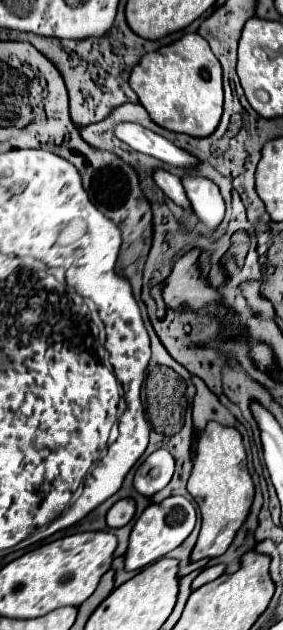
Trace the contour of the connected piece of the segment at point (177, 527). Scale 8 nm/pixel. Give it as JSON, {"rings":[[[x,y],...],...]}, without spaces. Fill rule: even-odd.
{"rings":[[[168,497],[162,503],[152,503],[136,521],[132,535],[130,535],[130,545],[126,551],[126,571],[136,571],[144,569],[158,559],[162,559],[166,553],[172,549],[180,547],[184,539],[192,533],[196,525],[196,509],[186,497]]]}

